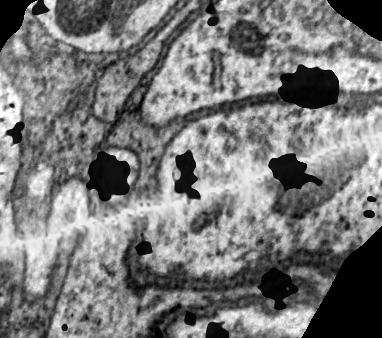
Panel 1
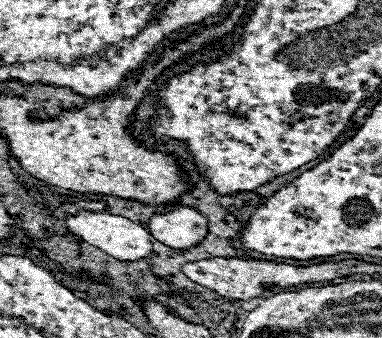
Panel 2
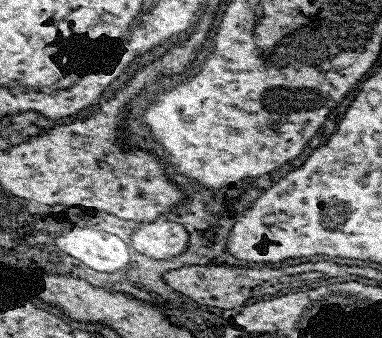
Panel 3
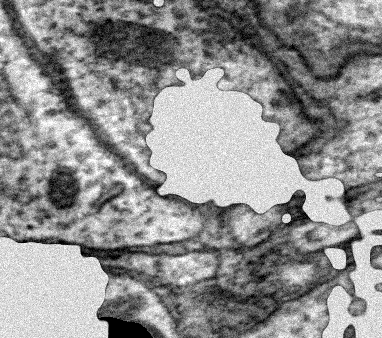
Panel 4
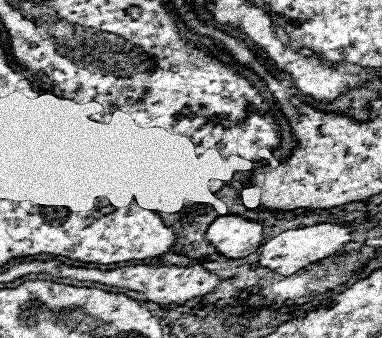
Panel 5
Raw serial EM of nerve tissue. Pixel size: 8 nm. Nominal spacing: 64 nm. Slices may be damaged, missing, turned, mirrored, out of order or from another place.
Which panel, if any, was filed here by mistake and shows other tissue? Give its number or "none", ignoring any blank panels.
none

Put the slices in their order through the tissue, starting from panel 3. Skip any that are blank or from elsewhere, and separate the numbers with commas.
3, 2, 5, 1, 4

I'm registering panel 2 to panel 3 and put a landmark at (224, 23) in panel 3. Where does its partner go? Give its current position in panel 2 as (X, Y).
(260, 17)

